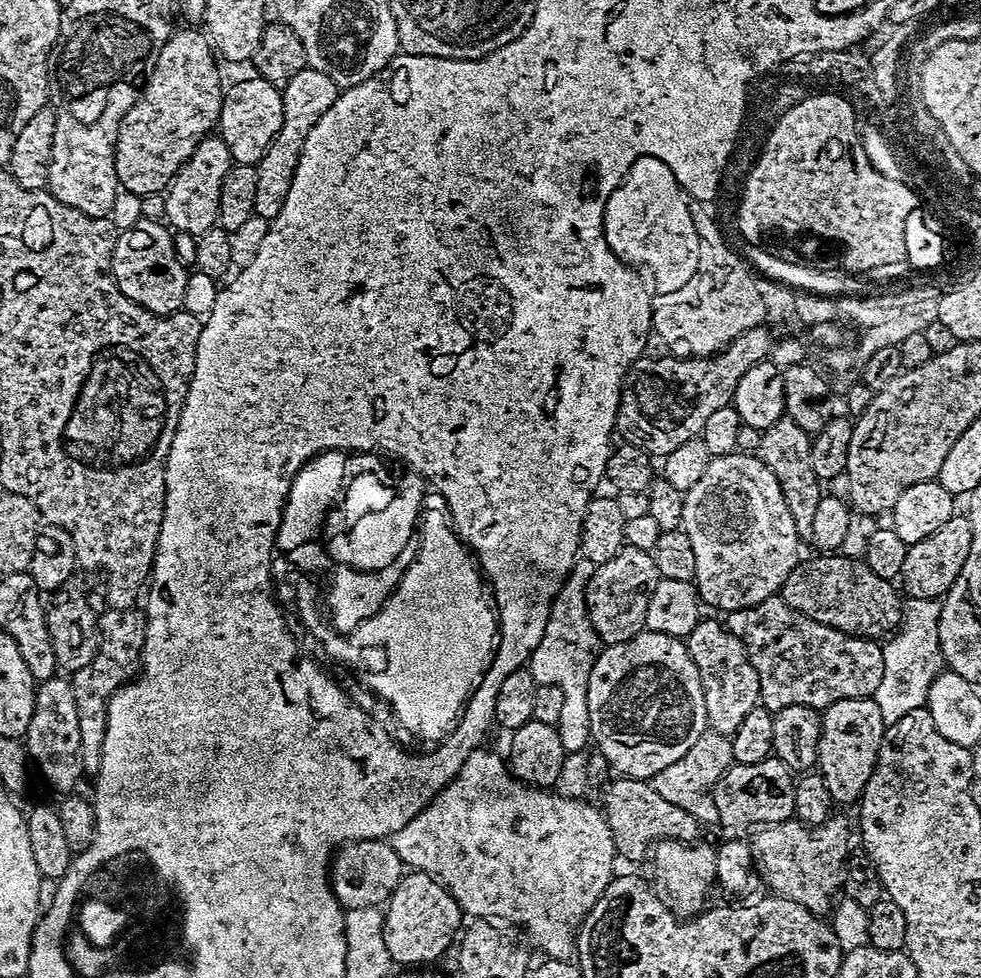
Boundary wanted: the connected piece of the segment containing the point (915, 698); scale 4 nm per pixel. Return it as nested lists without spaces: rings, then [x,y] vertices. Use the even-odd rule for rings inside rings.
[[[909,599],[903,609],[903,621],[895,634],[887,637],[883,645],[884,673],[874,697],[885,725],[898,722],[910,710],[918,710],[928,703],[931,683],[942,671],[944,656],[940,652],[939,622],[940,600]]]

